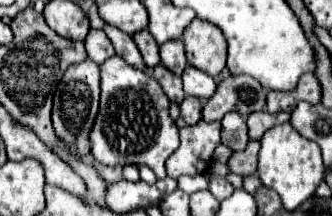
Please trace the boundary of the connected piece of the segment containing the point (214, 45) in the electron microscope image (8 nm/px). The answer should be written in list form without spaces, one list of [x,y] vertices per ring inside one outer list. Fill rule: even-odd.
[[[194,18],[186,26],[182,42],[186,48],[188,64],[192,64],[194,68],[216,76],[226,66],[226,38],[218,26]]]

